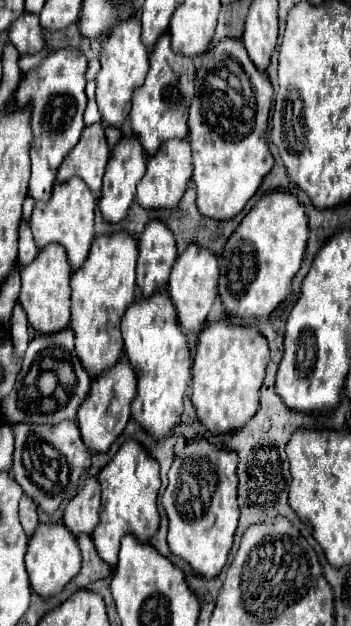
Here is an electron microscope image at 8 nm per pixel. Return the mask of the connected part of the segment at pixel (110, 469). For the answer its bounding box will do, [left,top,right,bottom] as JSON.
[92,440,160,566]

